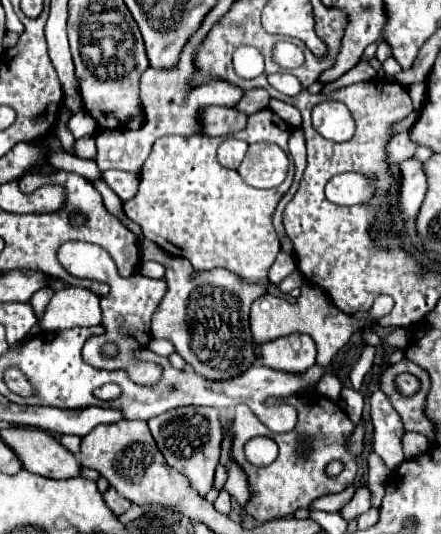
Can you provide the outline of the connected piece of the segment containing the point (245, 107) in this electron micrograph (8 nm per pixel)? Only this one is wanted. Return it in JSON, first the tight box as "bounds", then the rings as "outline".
{"bounds":[234,88,270,116],"outline":[[[254,88],[254,90],[248,90],[242,96],[242,100],[238,102],[238,106],[234,106],[234,110],[240,110],[242,114],[250,116],[250,114],[254,114],[258,110],[268,108],[268,102],[270,102],[270,94],[266,90],[262,90],[262,88]]]}

